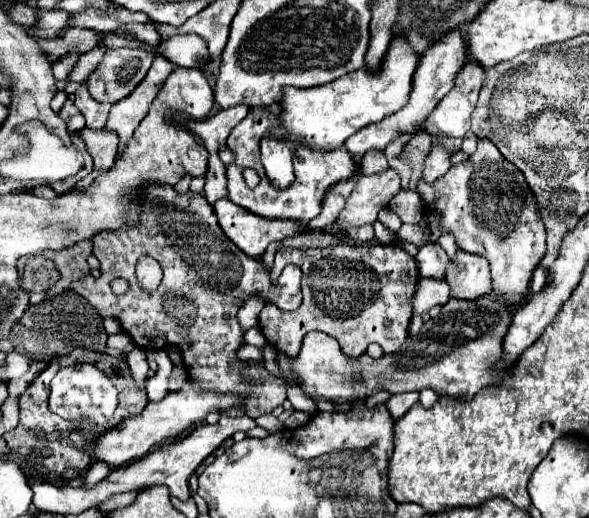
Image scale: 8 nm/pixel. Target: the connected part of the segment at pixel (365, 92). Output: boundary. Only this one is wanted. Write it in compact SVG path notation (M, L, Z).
M396 38L390 44L386 60L382 62L382 70L378 74L370 74L364 68L336 78L328 84L314 88L282 88L282 100L278 102L282 112L284 136L264 136L260 140L260 160L267 178L278 189L286 189L295 179L294 152L298 148L310 150L336 150L344 146L344 142L368 124L380 122L386 116L396 114L408 100L412 74L418 64L418 56L408 46L404 38Z

